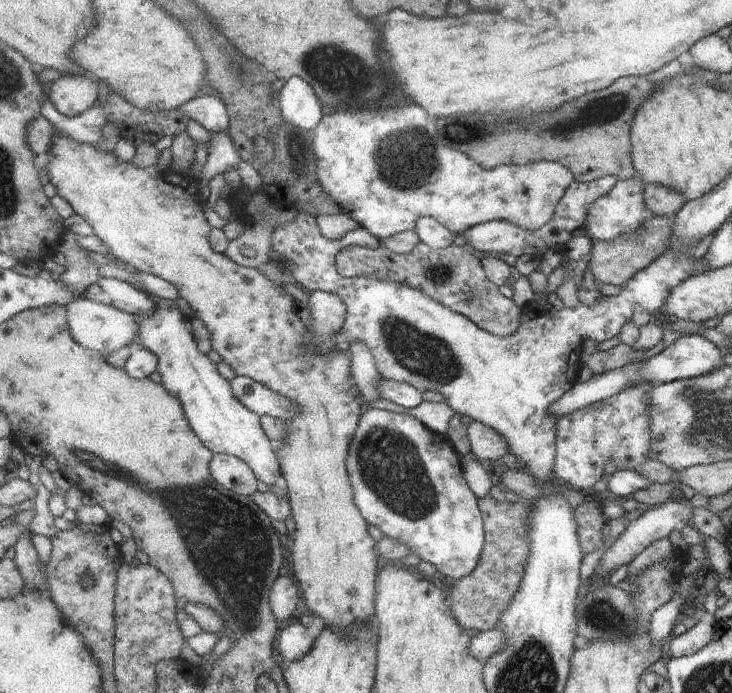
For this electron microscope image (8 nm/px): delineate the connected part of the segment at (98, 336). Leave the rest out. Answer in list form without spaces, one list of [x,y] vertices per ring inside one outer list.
[[[89,299],[74,300],[66,306],[66,310],[71,334],[79,344],[97,352],[105,352],[106,349],[109,354],[125,346],[130,348],[134,346],[133,340],[137,338],[137,332],[139,332],[139,326],[137,326],[139,318],[136,315],[123,312],[116,306]]]

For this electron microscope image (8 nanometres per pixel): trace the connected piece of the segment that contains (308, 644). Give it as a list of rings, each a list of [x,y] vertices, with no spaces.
[[[291,624],[278,633],[278,650],[285,660],[298,661],[309,656],[315,636],[303,624]]]

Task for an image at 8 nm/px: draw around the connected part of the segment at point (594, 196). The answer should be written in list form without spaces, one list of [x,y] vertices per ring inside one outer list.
[[[604,176],[599,178],[599,180],[595,180],[595,182],[571,182],[567,186],[563,196],[561,196],[561,200],[555,206],[555,212],[553,212],[551,220],[543,224],[543,228],[527,232],[527,229],[519,228],[519,225],[509,224],[507,221],[491,221],[478,224],[473,228],[467,229],[465,232],[461,232],[461,236],[467,240],[466,246],[474,250],[478,255],[501,257],[503,254],[509,254],[518,257],[533,254],[533,256],[539,256],[539,254],[545,254],[546,250],[565,253],[565,243],[567,240],[571,240],[573,236],[579,236],[580,233],[583,236],[587,235],[584,232],[584,216],[587,214],[587,208],[595,200],[599,200],[600,196],[607,194],[615,186],[616,182],[617,180],[613,176]]]

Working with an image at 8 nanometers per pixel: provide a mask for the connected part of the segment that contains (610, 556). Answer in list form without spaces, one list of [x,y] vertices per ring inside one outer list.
[[[668,499],[663,505],[651,508],[651,510],[645,510],[643,515],[635,518],[635,520],[629,522],[625,527],[624,532],[613,541],[612,546],[606,550],[598,565],[594,570],[593,576],[588,579],[588,582],[595,578],[596,574],[603,576],[604,572],[613,572],[621,564],[629,562],[638,556],[651,542],[655,540],[667,537],[670,532],[680,530],[682,526],[689,525],[692,527],[692,510],[688,500],[683,502],[675,502],[675,500]]]

